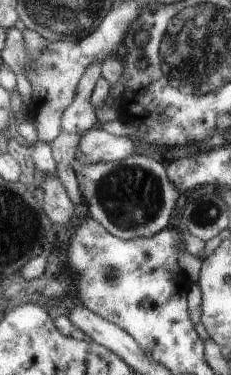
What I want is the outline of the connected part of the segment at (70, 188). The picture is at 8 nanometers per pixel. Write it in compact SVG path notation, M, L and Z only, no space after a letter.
M60 131L57 137L49 143L52 156L56 161L56 177L59 178L61 185L64 185L66 194L74 205L81 200L81 195L75 172L71 167L71 160L74 158L80 137L80 134L70 134L65 131Z

